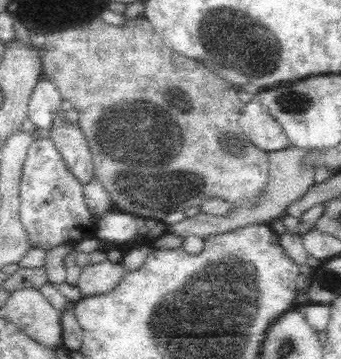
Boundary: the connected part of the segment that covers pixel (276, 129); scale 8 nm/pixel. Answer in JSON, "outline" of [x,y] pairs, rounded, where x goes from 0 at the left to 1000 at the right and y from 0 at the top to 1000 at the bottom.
{"outline":[[[757,279],[724,284],[701,312],[701,343],[721,387],[786,426],[853,407],[824,345]]]}

